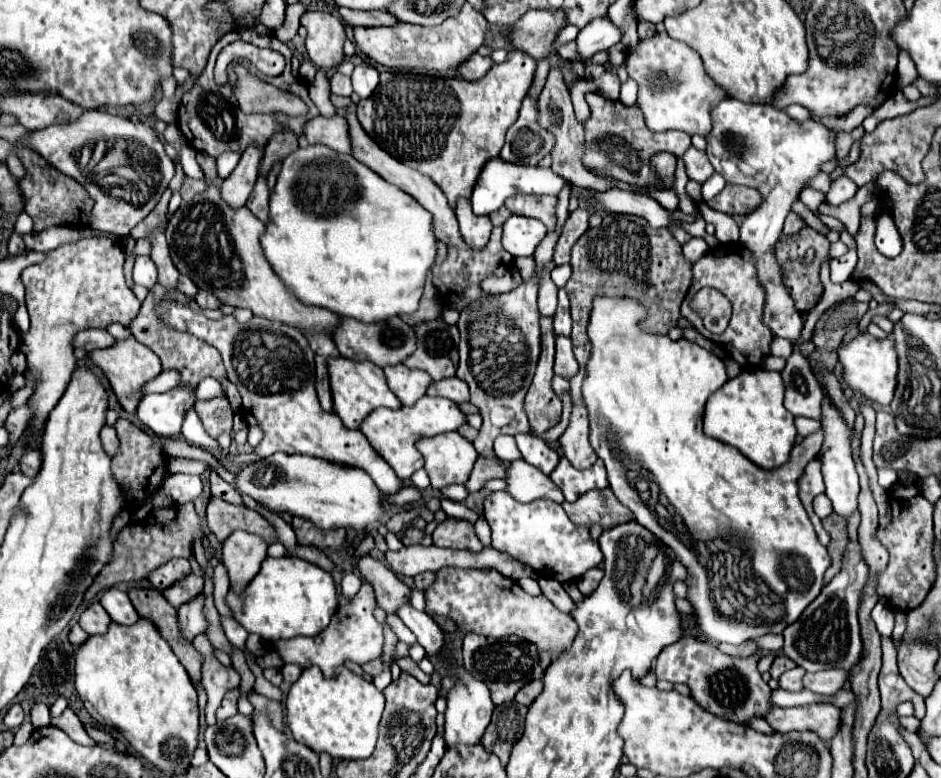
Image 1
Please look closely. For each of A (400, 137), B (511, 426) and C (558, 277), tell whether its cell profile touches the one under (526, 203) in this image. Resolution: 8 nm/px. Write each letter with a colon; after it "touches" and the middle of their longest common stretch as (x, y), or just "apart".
A: apart
B: touches (555, 213)
C: apart

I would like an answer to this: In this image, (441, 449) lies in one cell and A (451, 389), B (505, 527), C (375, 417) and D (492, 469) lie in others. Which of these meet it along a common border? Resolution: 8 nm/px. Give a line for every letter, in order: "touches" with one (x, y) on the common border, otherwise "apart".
A: apart
B: apart
C: touches (428, 436)
D: touches (471, 469)

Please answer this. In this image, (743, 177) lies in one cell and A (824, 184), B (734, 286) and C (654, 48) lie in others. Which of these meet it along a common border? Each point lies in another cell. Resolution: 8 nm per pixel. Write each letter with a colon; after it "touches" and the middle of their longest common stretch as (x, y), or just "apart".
A: touches (812, 178)
B: touches (760, 285)
C: touches (712, 118)

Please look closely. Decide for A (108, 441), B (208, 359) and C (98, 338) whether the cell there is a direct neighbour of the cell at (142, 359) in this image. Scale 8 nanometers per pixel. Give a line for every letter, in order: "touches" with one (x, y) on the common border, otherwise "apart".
A: apart
B: touches (149, 348)
C: touches (102, 347)

